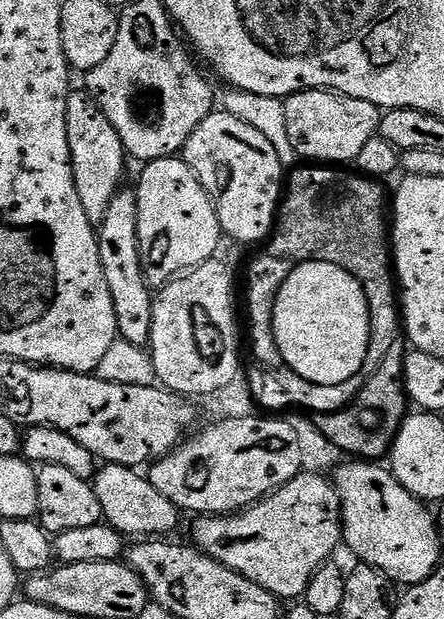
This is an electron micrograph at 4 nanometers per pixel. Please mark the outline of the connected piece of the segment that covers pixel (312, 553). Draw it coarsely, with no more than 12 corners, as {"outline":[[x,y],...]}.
{"outline":[[300,472],[192,544],[278,599],[342,544],[341,500]]}

